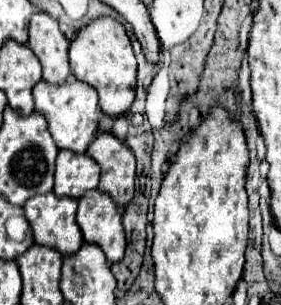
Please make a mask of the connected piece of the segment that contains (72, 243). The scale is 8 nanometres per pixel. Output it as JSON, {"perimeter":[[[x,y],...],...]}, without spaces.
{"perimeter":[[[53,193],[31,197],[23,209],[25,209],[25,217],[33,229],[33,241],[37,245],[51,247],[51,249],[59,251],[63,257],[79,251],[79,247],[83,245],[83,237],[79,235],[79,227],[75,223],[75,207],[77,207],[77,201],[59,199]]]}

